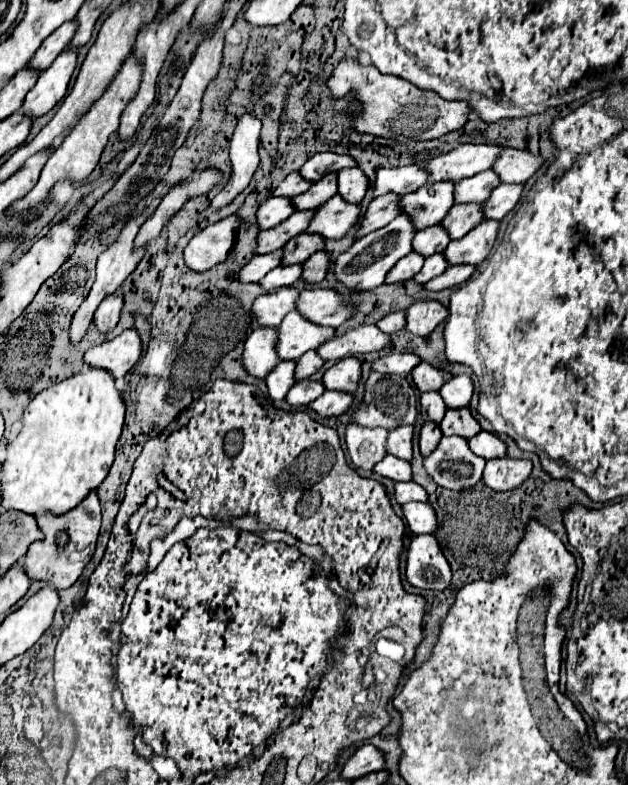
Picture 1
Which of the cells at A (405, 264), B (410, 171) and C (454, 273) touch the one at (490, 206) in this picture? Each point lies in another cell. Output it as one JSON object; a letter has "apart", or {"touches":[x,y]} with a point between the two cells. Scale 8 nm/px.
{"A":"apart","B":"apart","C":"apart"}

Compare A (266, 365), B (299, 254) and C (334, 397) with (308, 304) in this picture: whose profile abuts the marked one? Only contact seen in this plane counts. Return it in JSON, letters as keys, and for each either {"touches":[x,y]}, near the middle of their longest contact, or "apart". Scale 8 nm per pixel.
{"A":"apart","B":"apart","C":"apart"}

